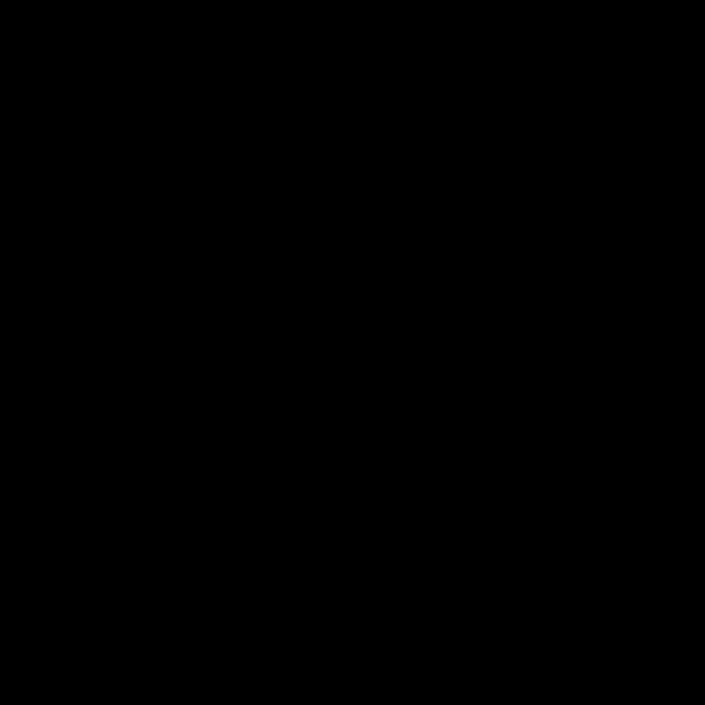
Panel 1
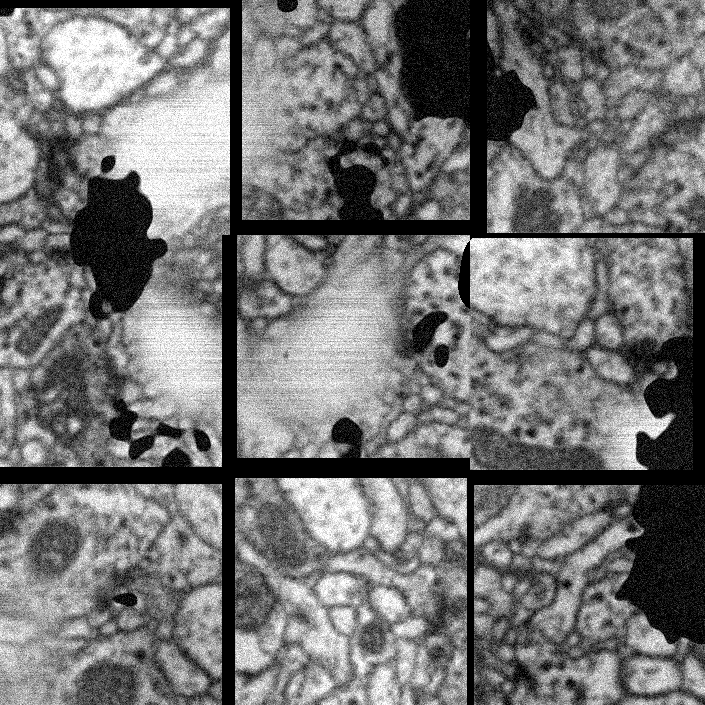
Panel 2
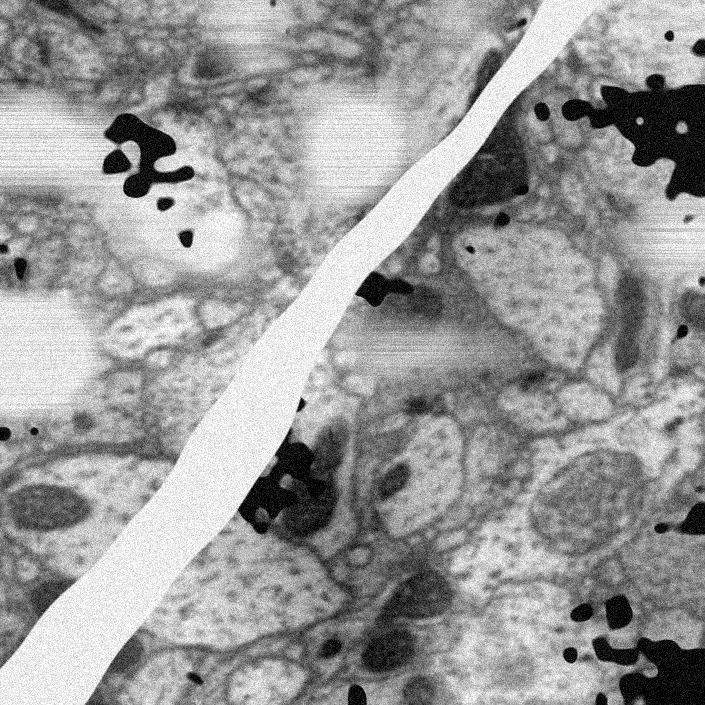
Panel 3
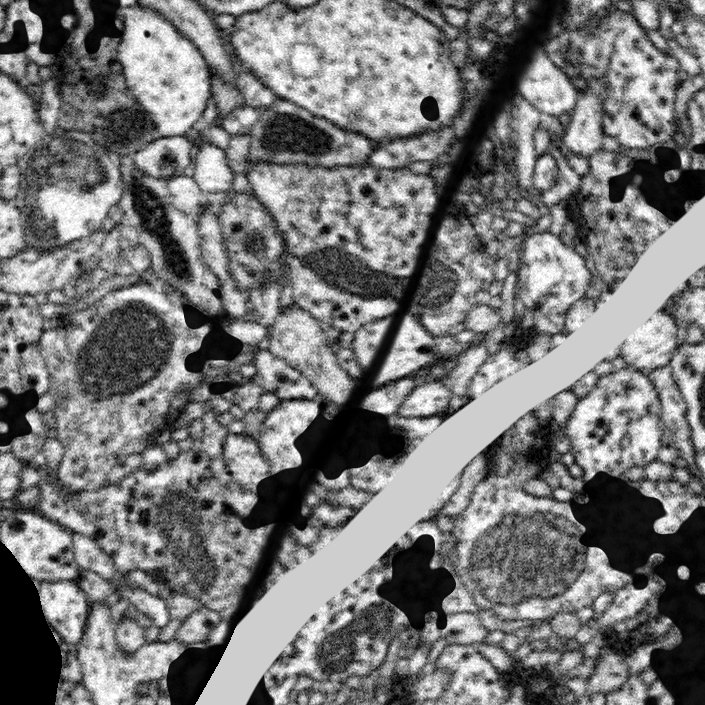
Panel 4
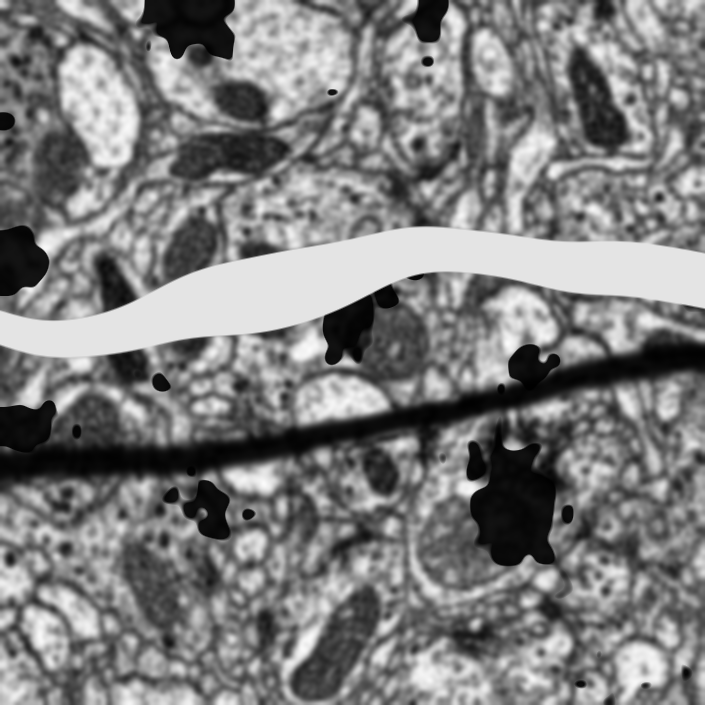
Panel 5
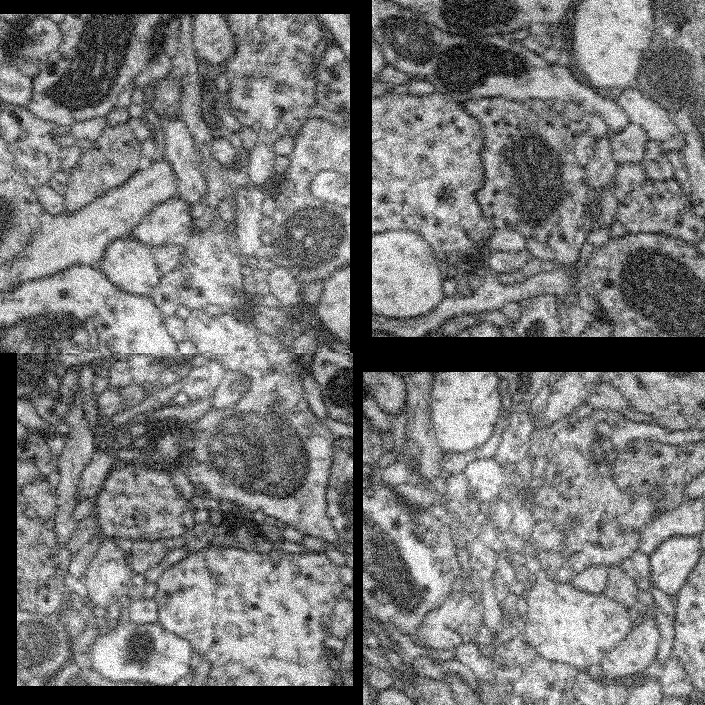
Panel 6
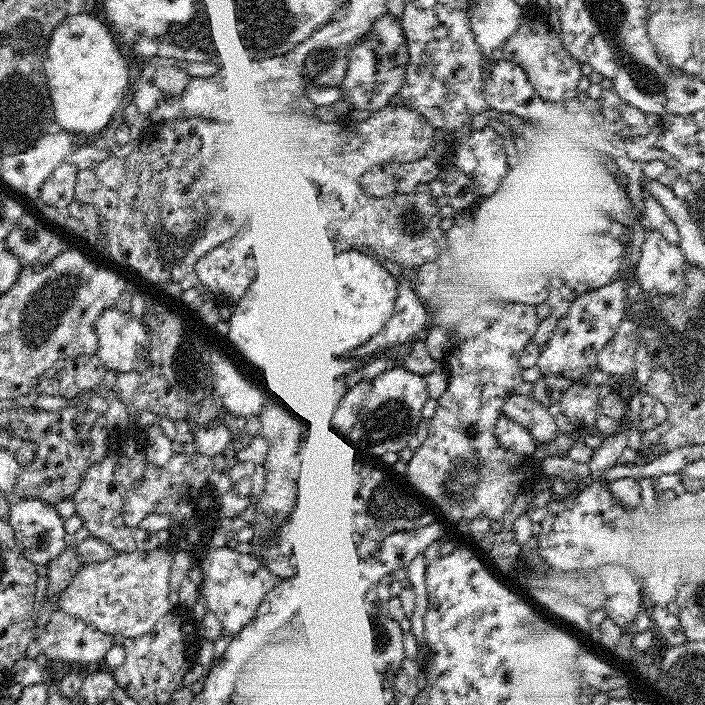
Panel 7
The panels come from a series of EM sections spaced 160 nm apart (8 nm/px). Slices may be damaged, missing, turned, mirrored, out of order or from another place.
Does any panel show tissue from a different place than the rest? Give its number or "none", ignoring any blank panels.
3

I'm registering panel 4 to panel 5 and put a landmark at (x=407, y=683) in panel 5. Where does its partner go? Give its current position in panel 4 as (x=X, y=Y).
(x=437, y=684)

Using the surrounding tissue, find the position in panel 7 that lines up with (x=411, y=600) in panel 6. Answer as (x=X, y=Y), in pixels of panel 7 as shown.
(x=283, y=574)

